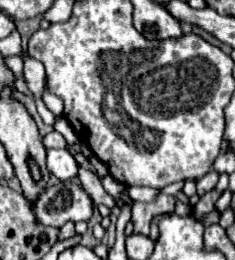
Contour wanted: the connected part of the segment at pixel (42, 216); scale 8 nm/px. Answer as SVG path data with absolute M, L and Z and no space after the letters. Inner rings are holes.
M72 180L48 186L34 202L32 210L36 222L42 226L64 226L68 220L90 220L94 202L90 196Z

